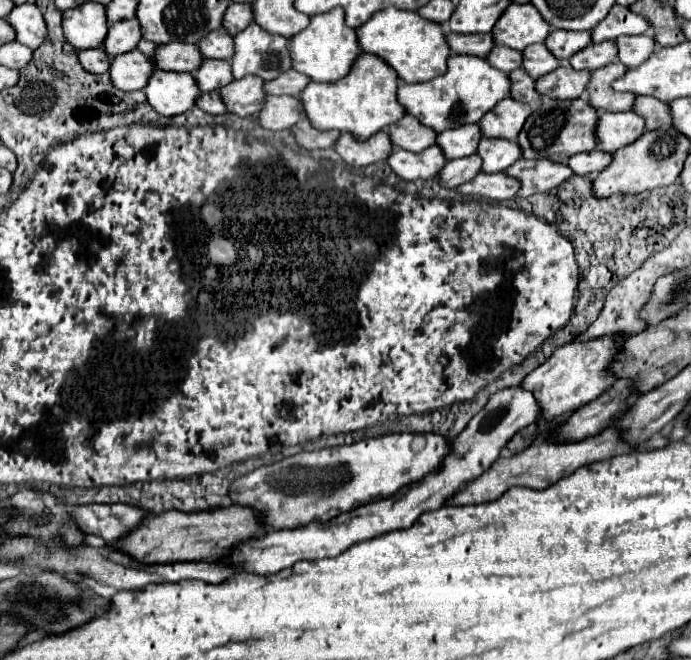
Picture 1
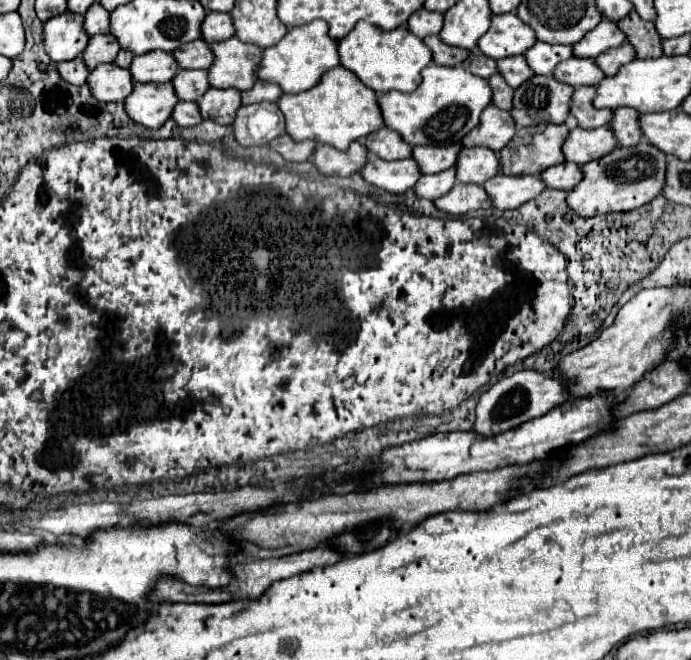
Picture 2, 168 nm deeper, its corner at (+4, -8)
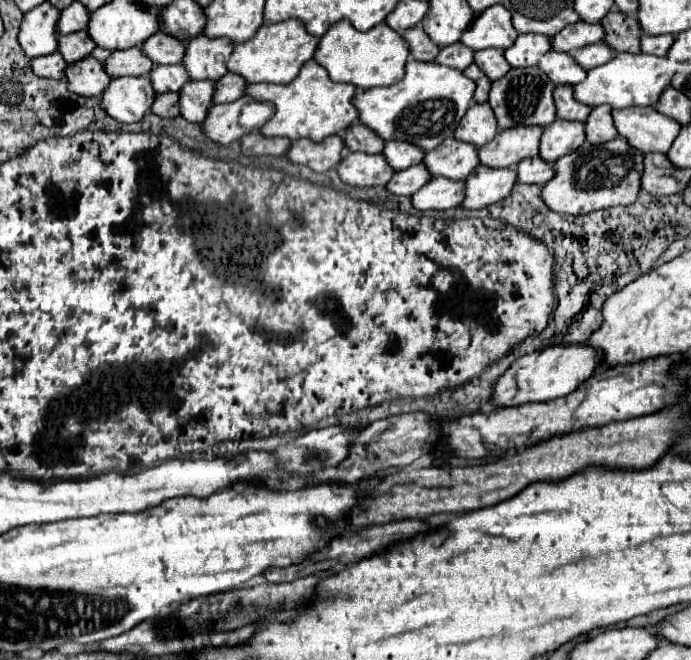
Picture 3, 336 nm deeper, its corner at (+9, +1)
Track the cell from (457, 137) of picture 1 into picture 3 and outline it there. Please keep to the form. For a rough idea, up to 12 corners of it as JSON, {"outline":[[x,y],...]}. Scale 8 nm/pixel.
{"outline":[[386,141],[382,153],[394,171],[422,163],[424,151],[406,141]]}

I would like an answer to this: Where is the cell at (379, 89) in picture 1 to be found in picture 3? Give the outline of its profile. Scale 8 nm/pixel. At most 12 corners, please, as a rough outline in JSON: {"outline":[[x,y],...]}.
{"outline":[[316,61],[286,85],[244,91],[274,105],[264,137],[310,139],[356,117],[354,85],[338,85]]}

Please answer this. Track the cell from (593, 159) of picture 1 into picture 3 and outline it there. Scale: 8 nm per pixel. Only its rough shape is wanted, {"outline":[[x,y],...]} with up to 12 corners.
{"outline":[[540,157],[518,163],[518,183],[544,185],[554,177]]}

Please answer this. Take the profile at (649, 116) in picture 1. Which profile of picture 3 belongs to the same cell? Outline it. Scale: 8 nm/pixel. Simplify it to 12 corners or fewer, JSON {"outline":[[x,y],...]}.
{"outline":[[610,105],[594,107],[584,125],[586,141],[618,137]]}

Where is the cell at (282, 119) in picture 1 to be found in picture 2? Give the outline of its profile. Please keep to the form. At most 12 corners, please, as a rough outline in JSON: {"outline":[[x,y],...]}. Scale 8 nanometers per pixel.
{"outline":[[273,102],[239,108],[241,146],[263,146],[285,132]]}

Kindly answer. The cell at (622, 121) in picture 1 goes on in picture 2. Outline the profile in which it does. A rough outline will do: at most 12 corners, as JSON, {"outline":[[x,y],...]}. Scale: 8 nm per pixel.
{"outline":[[611,126],[573,128],[563,144],[567,162],[583,166],[619,144]]}

